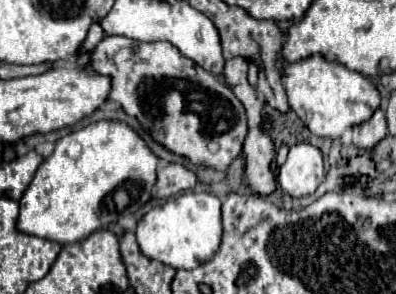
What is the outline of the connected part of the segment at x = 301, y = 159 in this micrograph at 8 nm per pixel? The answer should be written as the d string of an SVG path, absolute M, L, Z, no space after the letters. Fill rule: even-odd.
M295 143L289 147L287 161L279 167L279 187L291 197L315 193L323 181L323 153L311 143Z

